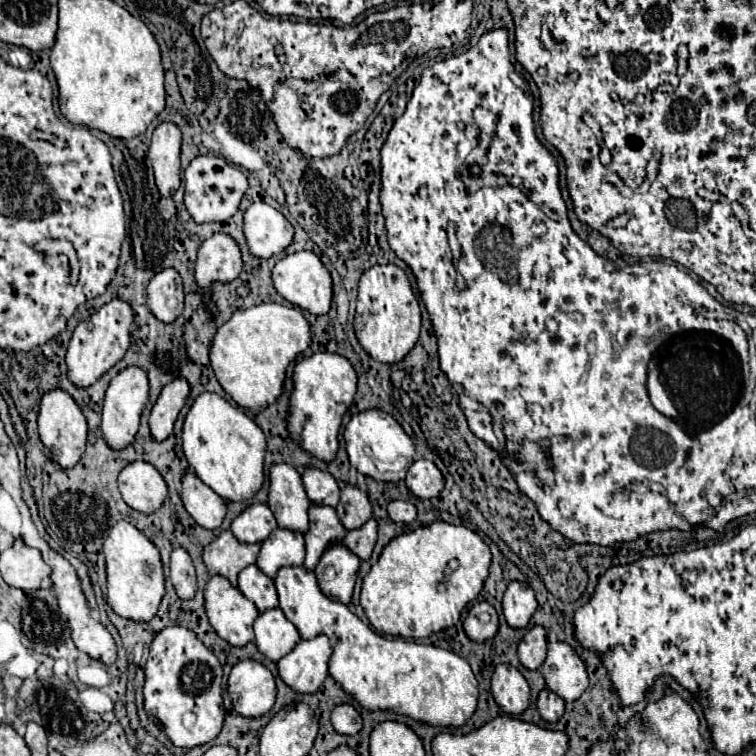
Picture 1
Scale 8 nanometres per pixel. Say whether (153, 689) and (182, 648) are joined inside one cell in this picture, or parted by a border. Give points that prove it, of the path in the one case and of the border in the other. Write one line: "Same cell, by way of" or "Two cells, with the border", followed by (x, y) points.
Same cell, by way of (173, 671)

